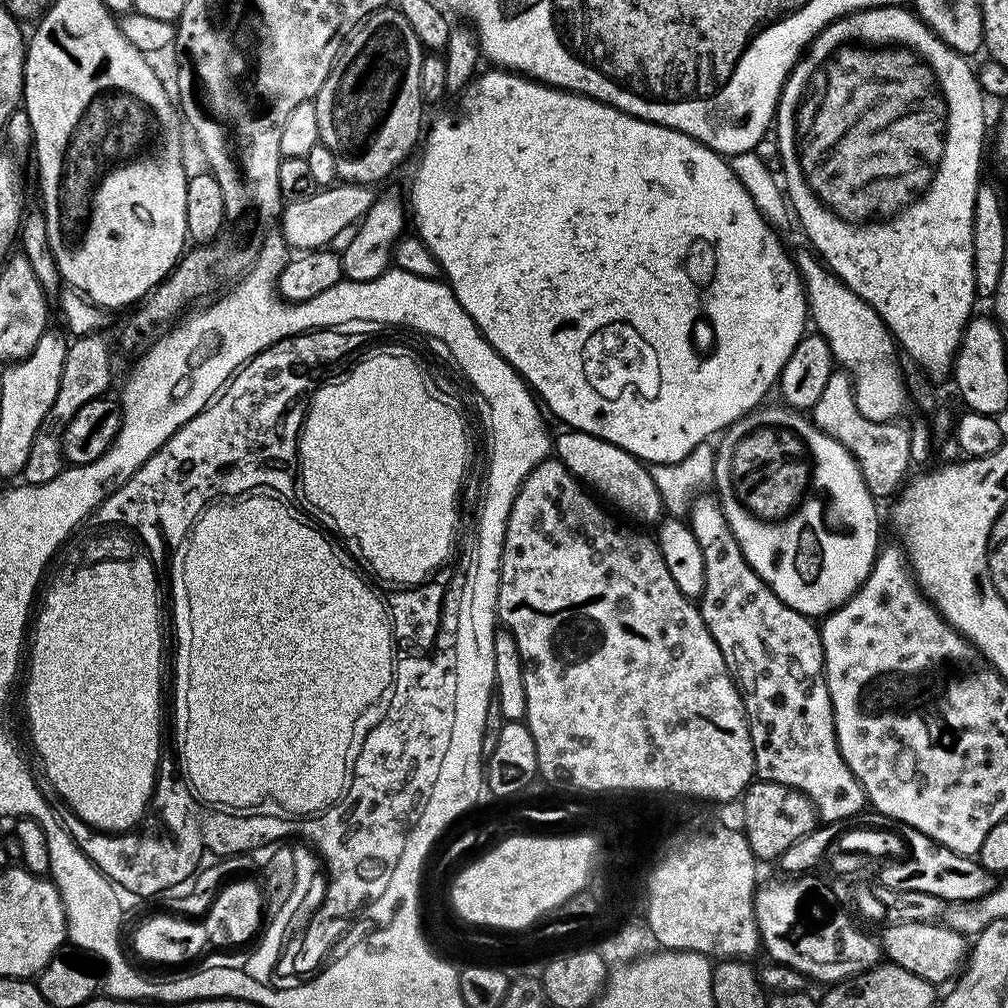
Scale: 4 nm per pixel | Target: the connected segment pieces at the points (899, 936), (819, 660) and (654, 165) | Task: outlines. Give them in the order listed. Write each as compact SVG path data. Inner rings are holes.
M912 922L896 923L884 926L884 930L879 933L881 953L889 960L889 963L902 966L903 969L909 970L910 973L916 974L924 981L929 981L934 985L943 985L942 982L951 981L961 969L965 958L970 950L970 944L967 937L946 924L936 922Z
M700 494L693 499L692 507L689 508L686 517L686 523L692 529L694 538L698 538L698 546L702 546L702 559L706 561L706 586L702 595L700 595L698 607L706 626L710 630L710 634L714 638L714 642L718 642L718 650L722 650L722 658L726 658L728 673L732 675L732 681L735 682L736 689L740 691L740 697L744 703L744 713L748 719L750 738L752 739L756 776L761 780L773 780L782 786L793 788L802 794L806 794L816 808L817 817L823 823L824 820L828 824L836 824L839 820L840 823L847 822L852 815L860 815L865 811L866 797L858 778L854 778L850 766L846 766L838 746L834 714L832 713L832 703L830 702L830 690L826 686L826 678L824 677L824 655L822 654L819 627L809 617L803 616L798 610L794 610L790 606L786 606L786 602L782 602L782 598L778 598L778 594L774 594L774 590L770 590L770 586L766 581L752 569L750 562L746 562L746 558L742 554L742 546L738 546L738 538L734 538L734 534L726 522L726 514L722 510L719 499L712 494L709 494L709 496L704 495L708 494Z
M481 71L479 75L463 85L461 92L464 93L461 94L460 101L453 106L452 112L442 113L433 124L431 121L427 125L426 135L423 137L422 147L418 152L420 165L417 166L416 173L412 176L412 204L410 200L410 208L411 211L412 208L416 211L417 229L415 228L415 231L433 256L436 257L443 275L445 277L448 275L446 283L455 294L456 301L460 303L462 310L466 310L466 314L470 314L470 318L474 318L478 330L482 330L482 334L490 342L490 346L494 346L494 350L498 354L502 354L504 361L523 378L524 383L539 397L543 407L549 413L552 411L569 429L594 434L598 438L626 450L641 462L647 462L649 465L678 462L682 458L686 458L686 454L690 454L690 450L694 450L694 446L711 441L712 435L715 437L717 434L723 433L732 427L735 420L742 419L748 412L756 411L765 403L764 395L771 388L773 391L777 387L780 371L786 366L790 354L794 354L794 346L798 346L800 339L805 336L807 328L804 327L809 327L810 324L808 295L805 292L804 281L800 277L796 263L790 255L789 249L784 249L784 244L780 241L781 233L764 219L758 206L754 204L754 198L750 198L746 186L742 186L742 182L738 182L731 163L713 148L707 148L705 144L698 143L694 138L690 138L678 130L655 124L649 120L639 120L636 116L626 114L614 106L603 104L602 101L589 96L579 96L576 92L565 92L562 88L552 88L548 84L540 83L539 80L529 80L528 77L522 76L518 72L491 71ZM699 320L705 320L708 323L708 328L712 331L712 340L716 343L709 350L708 356L699 356L695 346L690 344L690 336Z

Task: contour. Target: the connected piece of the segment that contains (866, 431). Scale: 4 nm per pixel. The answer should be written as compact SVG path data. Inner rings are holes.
M832 371L818 402L810 409L810 419L826 434L830 434L830 438L842 442L842 446L850 450L850 454L862 470L862 478L873 498L881 498L880 496L892 498L899 493L909 475L908 468L910 469L912 464L909 429L905 426L903 428L900 422L871 421L860 414L855 404L852 377L848 372Z

